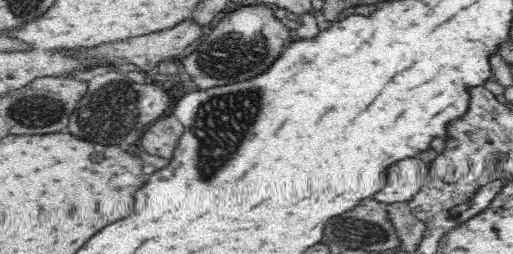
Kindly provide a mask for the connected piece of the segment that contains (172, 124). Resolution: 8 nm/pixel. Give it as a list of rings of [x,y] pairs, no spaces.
[[[173,116],[164,117],[151,125],[142,139],[144,151],[170,159],[183,134],[183,125]]]

